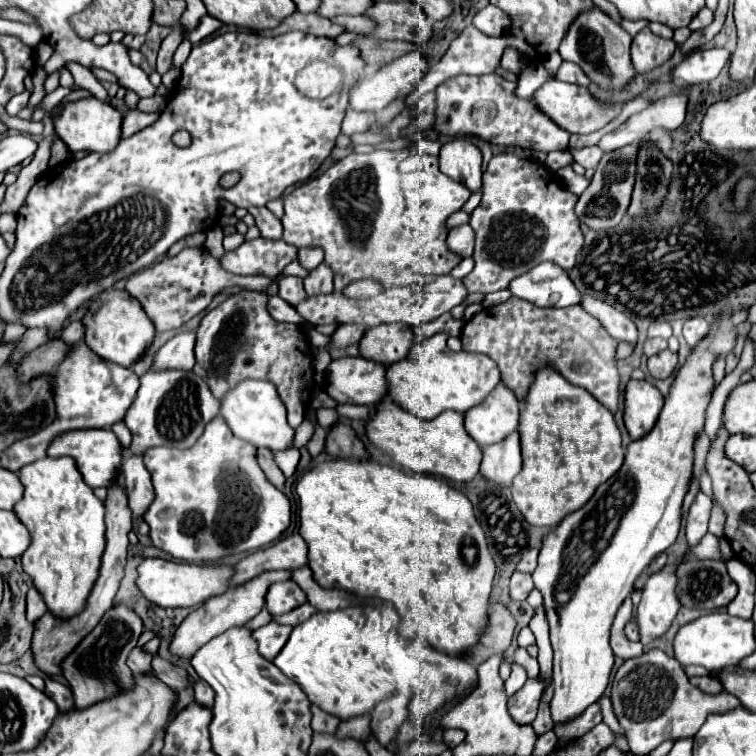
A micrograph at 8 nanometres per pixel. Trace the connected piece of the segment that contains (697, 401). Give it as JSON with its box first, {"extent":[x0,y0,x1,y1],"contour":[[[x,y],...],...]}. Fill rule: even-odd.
{"extent":[533,314,735,722],"contour":[[[721,314],[721,318],[709,330],[709,336],[693,348],[693,354],[675,376],[653,432],[641,440],[631,442],[619,472],[601,484],[583,508],[573,512],[573,516],[565,516],[565,520],[561,520],[561,524],[543,540],[539,566],[533,572],[533,582],[543,594],[543,606],[551,626],[551,646],[555,654],[551,680],[555,694],[551,698],[551,716],[555,722],[565,722],[573,716],[579,716],[589,704],[601,698],[609,684],[609,674],[615,660],[609,646],[609,630],[615,614],[623,600],[631,594],[635,580],[643,574],[651,560],[657,558],[657,554],[665,552],[675,542],[679,534],[681,504],[687,494],[687,484],[693,476],[693,442],[695,436],[703,430],[705,408],[713,390],[711,364],[715,356],[725,356],[733,348],[733,340],[735,326],[731,324],[729,314]]]}

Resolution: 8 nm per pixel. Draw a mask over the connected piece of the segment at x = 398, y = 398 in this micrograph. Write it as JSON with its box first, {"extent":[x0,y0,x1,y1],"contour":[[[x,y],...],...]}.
{"extent":[389,332,499,420],"contour":[[[439,332],[417,344],[411,354],[389,366],[389,396],[411,414],[433,420],[445,410],[455,410],[465,414],[469,408],[481,404],[489,392],[499,384],[499,368],[489,356],[471,352],[451,352],[447,348],[447,334]]]}

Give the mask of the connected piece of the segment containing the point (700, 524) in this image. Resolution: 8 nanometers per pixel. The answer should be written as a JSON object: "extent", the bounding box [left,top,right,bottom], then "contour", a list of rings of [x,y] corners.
{"extent":[685,492,711,546],"contour":[[[697,492],[689,514],[687,514],[687,526],[685,526],[685,536],[689,546],[697,546],[699,540],[707,534],[707,524],[711,516],[711,498],[705,492]]]}

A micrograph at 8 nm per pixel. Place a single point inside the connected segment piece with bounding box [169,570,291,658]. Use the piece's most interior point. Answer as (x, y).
(211, 618)

